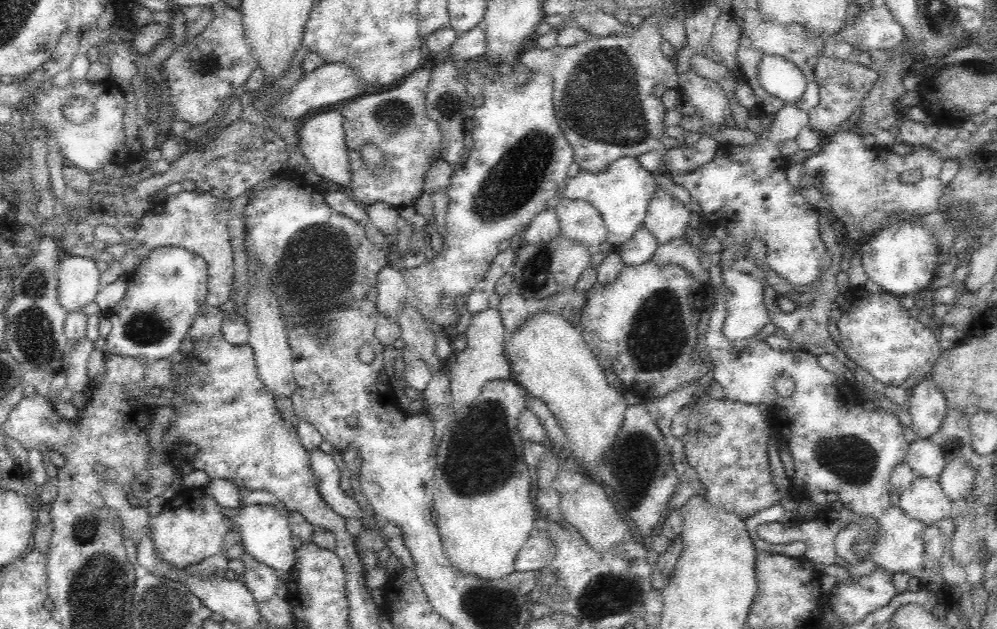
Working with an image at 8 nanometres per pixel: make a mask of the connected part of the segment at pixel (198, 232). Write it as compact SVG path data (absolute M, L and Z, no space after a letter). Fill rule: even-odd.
M202 190L181 191L168 195L163 201L154 202L137 220L136 237L126 241L138 258L144 259L156 248L180 247L193 252L207 264L208 292L205 303L223 308L232 301L234 280L234 252L224 216L217 210L220 198Z

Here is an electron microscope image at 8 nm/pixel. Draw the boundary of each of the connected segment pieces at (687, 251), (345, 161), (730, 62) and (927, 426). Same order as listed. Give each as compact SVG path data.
M682 236L680 239L660 244L654 251L652 260L656 264L673 264L686 269L697 281L708 285L709 270L700 266L695 244L689 244Z
M332 110L308 118L296 136L297 144L302 153L304 153L304 157L306 157L308 168L312 169L312 172L316 172L323 179L332 180L332 182L347 188L350 180L352 180L352 168L345 142L346 133L343 127L344 118L342 114Z
M721 12L714 24L710 37L710 47L722 57L722 63L733 72L736 64L739 64L736 57L736 50L740 44L742 28L731 12Z
M930 377L921 378L912 388L912 396L907 398L905 405L912 417L910 427L917 437L931 438L942 424L945 410L948 408L946 399Z

